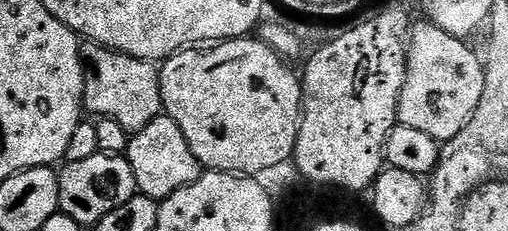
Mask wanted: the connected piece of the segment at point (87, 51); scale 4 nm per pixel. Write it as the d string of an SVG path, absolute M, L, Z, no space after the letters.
M88 43L83 46L84 58L84 109L97 113L97 118L109 117L114 123L122 123L129 135L146 127L155 117L161 116L160 71L153 62L143 61L107 49L105 45Z

